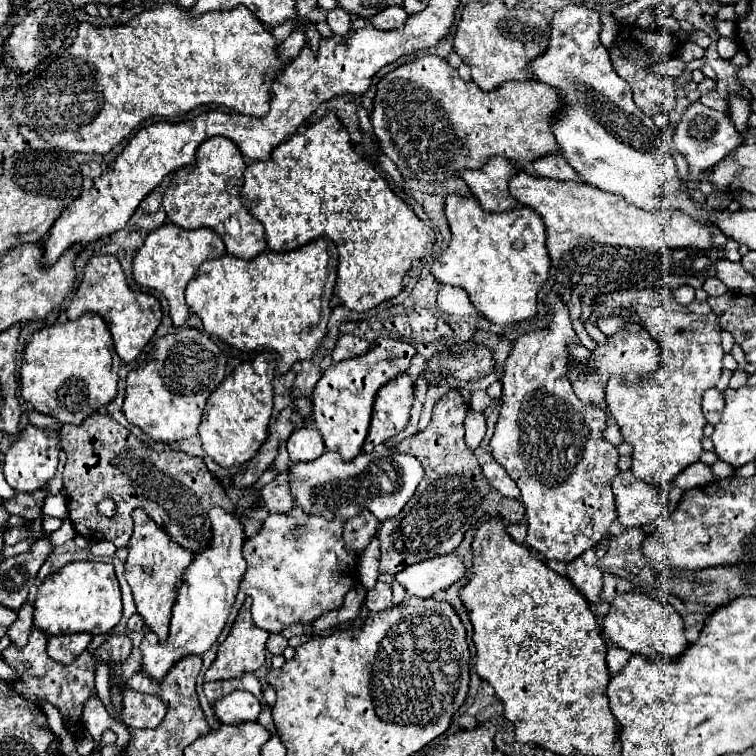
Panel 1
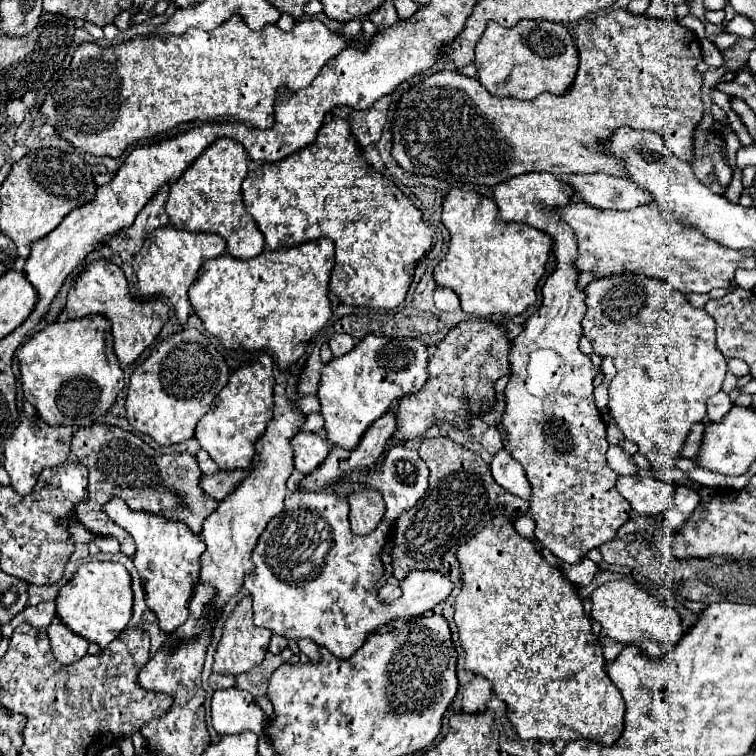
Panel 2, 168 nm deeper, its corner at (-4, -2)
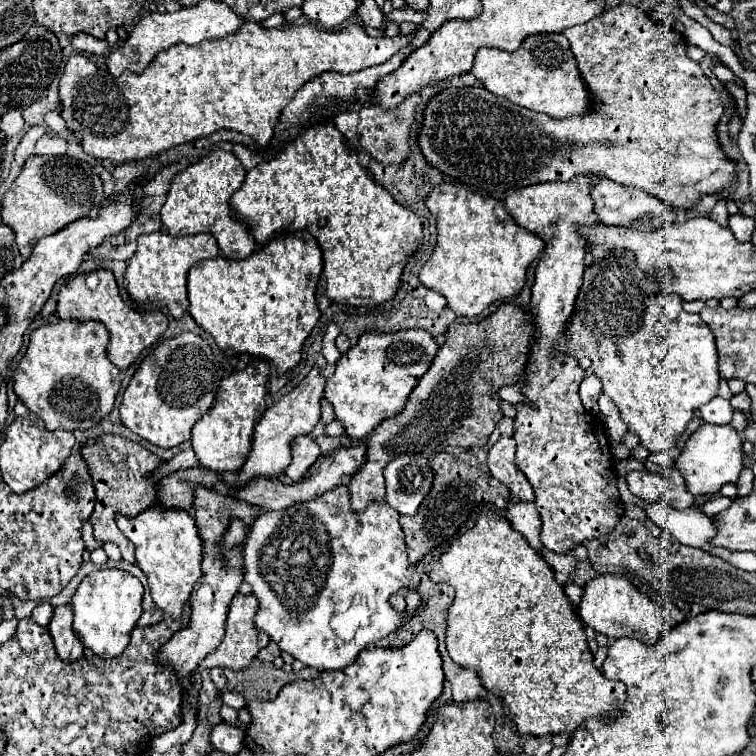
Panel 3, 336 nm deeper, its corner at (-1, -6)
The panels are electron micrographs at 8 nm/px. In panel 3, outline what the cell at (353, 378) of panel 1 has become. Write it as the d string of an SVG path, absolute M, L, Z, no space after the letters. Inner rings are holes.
M421 328L399 332L365 332L359 342L349 348L337 362L335 374L327 378L325 398L335 408L335 418L343 422L349 438L365 440L381 420L403 410L409 394L429 370L439 342Z

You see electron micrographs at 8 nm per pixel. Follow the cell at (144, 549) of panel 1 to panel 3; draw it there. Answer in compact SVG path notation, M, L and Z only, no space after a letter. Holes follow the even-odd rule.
M151 506L135 518L119 514L115 518L119 530L133 542L137 566L147 576L155 606L159 606L169 618L181 620L183 604L189 600L193 586L201 578L201 554L203 540L195 526L195 518L181 508Z

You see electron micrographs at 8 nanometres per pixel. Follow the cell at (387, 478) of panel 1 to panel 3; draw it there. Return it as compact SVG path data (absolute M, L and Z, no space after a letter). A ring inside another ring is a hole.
M421 454L399 456L385 468L385 480L385 502L399 514L415 514L433 486L433 468Z

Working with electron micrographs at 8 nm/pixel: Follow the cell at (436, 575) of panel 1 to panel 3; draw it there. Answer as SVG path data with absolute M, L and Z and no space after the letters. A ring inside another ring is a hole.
M339 484L331 492L323 492L319 500L301 502L285 510L261 512L245 542L245 582L253 586L253 594L259 600L257 628L283 652L321 672L353 664L363 648L397 632L405 624L405 612L395 612L389 598L403 588L419 586L421 580L407 558L399 514L383 500L373 500L367 508L371 510L353 512L349 490L345 484Z

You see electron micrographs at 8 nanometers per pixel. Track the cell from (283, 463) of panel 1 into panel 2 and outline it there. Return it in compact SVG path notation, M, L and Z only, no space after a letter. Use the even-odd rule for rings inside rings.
M316 395L303 396L295 402L299 411L304 414L320 412L321 406Z

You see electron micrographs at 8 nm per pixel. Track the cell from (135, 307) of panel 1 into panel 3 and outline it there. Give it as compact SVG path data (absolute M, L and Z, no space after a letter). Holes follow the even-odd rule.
M95 270L89 274L79 274L61 286L57 300L57 314L61 318L73 320L99 320L109 330L109 360L119 368L127 370L143 350L157 344L167 330L167 318L161 310L153 312L135 312L119 296L119 288L111 270Z

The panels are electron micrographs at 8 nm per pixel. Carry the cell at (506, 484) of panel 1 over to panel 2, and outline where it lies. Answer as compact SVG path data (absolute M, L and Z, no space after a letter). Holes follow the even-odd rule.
M500 450L492 464L490 464L490 470L492 470L492 476L494 480L510 494L514 496L520 496L524 500L530 498L530 484L526 480L526 474L522 470L522 466L512 460L512 456L506 452L506 450Z

